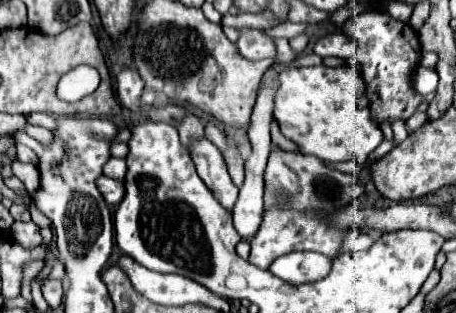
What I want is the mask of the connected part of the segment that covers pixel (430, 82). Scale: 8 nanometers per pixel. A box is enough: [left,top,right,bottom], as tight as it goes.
[415,65,439,95]

